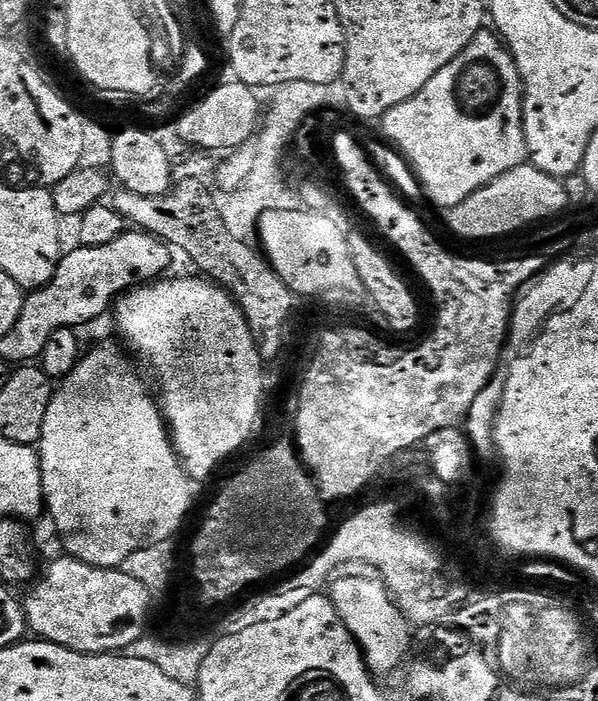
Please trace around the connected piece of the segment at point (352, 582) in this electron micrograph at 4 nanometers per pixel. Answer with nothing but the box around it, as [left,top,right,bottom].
[330,575,413,674]

